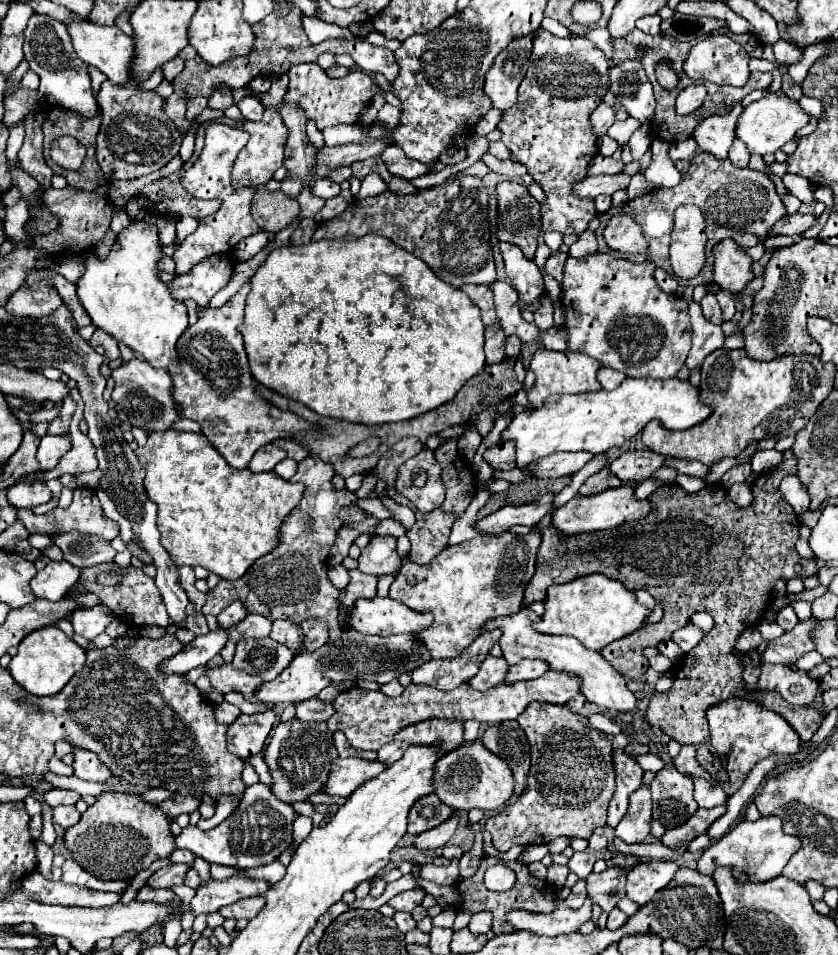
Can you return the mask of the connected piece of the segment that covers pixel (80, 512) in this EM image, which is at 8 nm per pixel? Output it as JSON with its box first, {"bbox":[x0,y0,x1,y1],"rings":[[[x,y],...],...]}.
{"bbox":[18,487,118,541],"rings":[[[78,487],[74,489],[74,501],[68,509],[52,509],[50,513],[44,513],[44,515],[36,515],[32,509],[18,509],[18,521],[30,531],[30,533],[46,533],[46,535],[52,535],[52,533],[68,533],[68,531],[80,531],[84,535],[98,535],[102,539],[108,539],[112,541],[116,535],[118,535],[118,525],[108,519],[100,507],[100,501],[96,497],[96,491],[90,489],[90,487]]]}

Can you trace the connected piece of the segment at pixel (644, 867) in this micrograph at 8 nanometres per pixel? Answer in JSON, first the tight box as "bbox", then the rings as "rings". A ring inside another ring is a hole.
{"bbox":[626,861,678,905],"rings":[[[644,861],[628,871],[626,897],[646,905],[656,891],[666,887],[678,869],[676,861]]]}

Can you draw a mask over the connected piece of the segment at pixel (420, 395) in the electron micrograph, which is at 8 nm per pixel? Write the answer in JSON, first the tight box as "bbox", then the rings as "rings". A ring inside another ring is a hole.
{"bbox":[240,235,484,425],"rings":[[[366,235],[360,239],[344,237],[334,241],[322,239],[322,241],[312,241],[308,245],[298,245],[298,247],[288,245],[288,247],[274,249],[264,261],[264,265],[252,277],[252,289],[246,297],[246,315],[240,325],[240,333],[244,335],[244,347],[248,353],[250,371],[258,383],[266,385],[268,389],[274,389],[276,393],[288,399],[306,405],[318,415],[336,417],[336,419],[362,423],[362,425],[406,421],[430,409],[436,409],[438,405],[450,401],[454,393],[458,393],[458,389],[468,379],[472,379],[484,369],[484,323],[480,319],[480,307],[472,303],[462,289],[446,285],[442,279],[438,279],[432,273],[432,269],[426,263],[422,263],[418,257],[406,253],[406,249],[378,235]]]}

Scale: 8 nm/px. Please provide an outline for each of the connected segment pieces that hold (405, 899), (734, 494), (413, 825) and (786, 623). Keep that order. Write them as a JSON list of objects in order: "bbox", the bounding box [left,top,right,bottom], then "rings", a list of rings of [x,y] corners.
[{"bbox":[388,889,424,911],"rings":[[[412,889],[412,891],[404,891],[404,893],[398,893],[396,897],[392,897],[388,901],[388,905],[392,905],[396,911],[412,911],[416,905],[422,903],[424,899],[424,891],[422,889]]]},{"bbox":[730,483,752,505],"rings":[[[734,483],[734,485],[730,487],[730,499],[732,499],[736,505],[750,505],[750,501],[752,501],[750,485]]]},{"bbox":[408,793,452,837],"rings":[[[434,793],[424,795],[412,805],[408,813],[408,835],[414,837],[426,829],[432,829],[442,821],[446,821],[450,815],[452,815],[452,809],[442,805],[442,801],[434,797]]]},{"bbox":[776,607,798,631],"rings":[[[784,607],[784,609],[780,609],[780,611],[776,613],[776,623],[778,623],[784,631],[790,631],[790,629],[794,629],[794,625],[798,623],[798,617],[796,617],[796,613],[794,613],[792,607]]]}]

